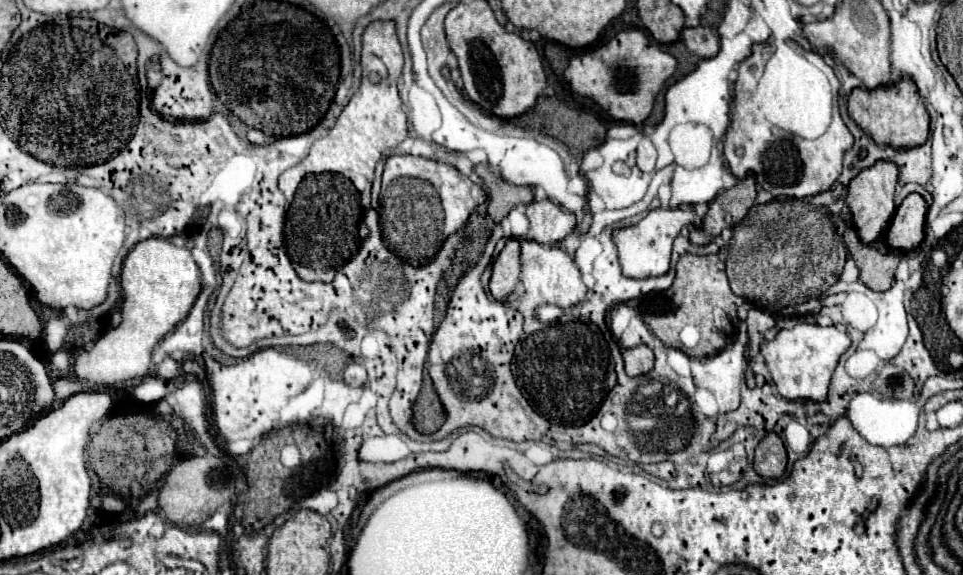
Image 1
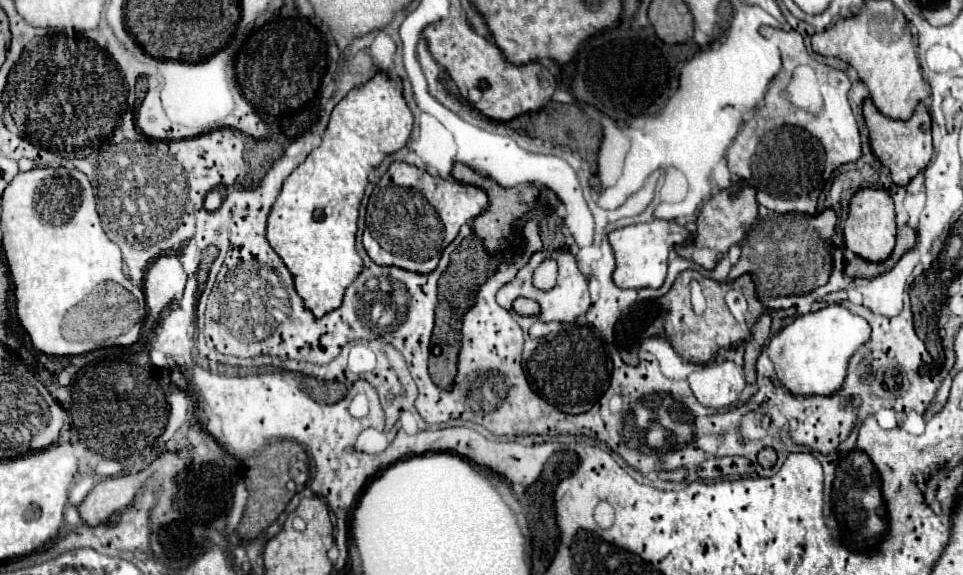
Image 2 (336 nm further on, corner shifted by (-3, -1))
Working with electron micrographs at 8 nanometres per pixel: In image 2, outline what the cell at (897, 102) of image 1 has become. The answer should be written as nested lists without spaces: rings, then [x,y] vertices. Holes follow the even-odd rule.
[[[870,99],[864,101],[864,119],[870,133],[870,145],[874,155],[880,159],[884,167],[890,169],[890,177],[894,185],[908,185],[932,159],[932,135],[930,135],[930,113],[928,109],[918,103],[912,119],[908,121],[896,121],[886,115],[882,115]]]

